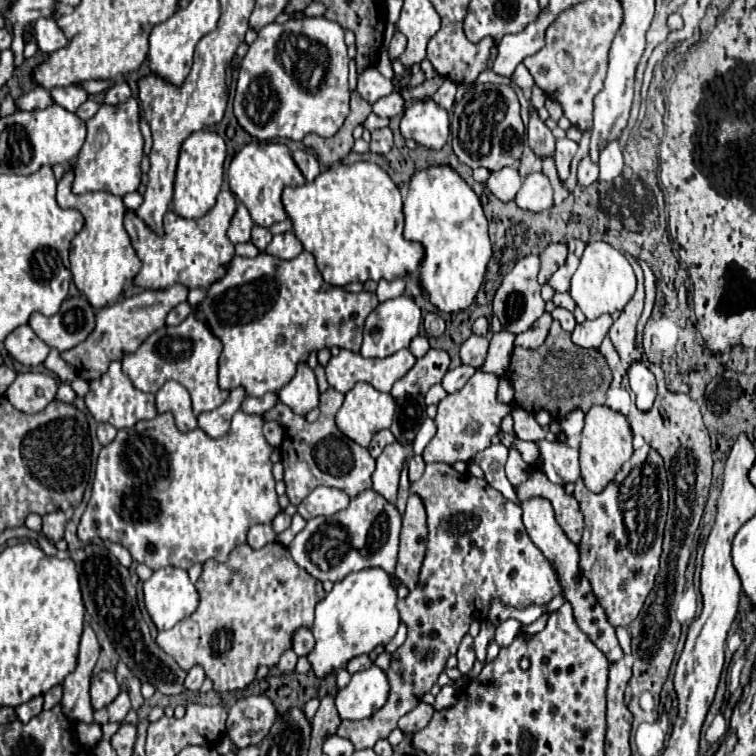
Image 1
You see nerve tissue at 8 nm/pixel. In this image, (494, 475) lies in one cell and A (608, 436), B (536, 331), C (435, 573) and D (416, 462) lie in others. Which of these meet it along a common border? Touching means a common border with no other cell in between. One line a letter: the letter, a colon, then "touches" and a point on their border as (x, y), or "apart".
A: apart
B: apart
C: touches (500, 492)
D: apart

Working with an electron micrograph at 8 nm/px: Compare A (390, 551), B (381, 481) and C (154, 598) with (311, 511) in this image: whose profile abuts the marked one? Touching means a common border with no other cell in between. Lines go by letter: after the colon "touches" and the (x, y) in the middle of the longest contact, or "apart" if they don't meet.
A: touches (330, 515)
B: apart
C: apart

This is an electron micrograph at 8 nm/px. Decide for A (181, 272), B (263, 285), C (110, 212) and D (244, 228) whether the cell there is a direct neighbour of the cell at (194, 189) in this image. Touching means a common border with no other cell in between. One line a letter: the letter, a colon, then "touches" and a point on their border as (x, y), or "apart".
A: touches (200, 216)
B: apart
C: apart
D: apart

